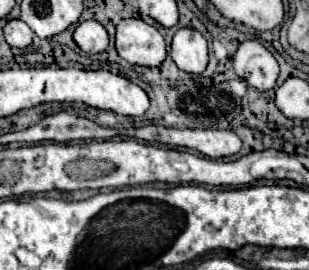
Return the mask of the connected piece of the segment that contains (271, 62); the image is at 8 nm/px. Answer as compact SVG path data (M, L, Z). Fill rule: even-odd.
M245 40L239 44L239 50L233 58L233 68L239 78L247 80L247 84L259 92L273 90L279 76L277 60L257 40Z

